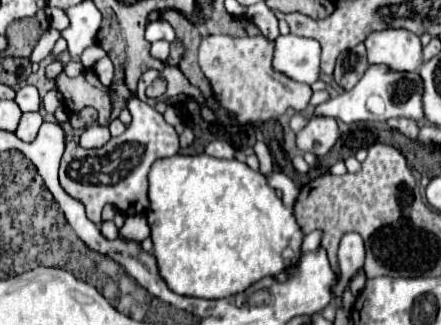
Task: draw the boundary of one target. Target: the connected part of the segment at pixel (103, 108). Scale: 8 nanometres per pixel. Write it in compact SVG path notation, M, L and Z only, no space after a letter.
M84 70L76 78L70 78L66 76L66 72L60 72L60 76L56 78L56 88L62 92L64 104L68 106L70 112L78 112L86 106L92 106L100 114L98 124L108 126L108 118L112 110L110 94L108 88L96 78L94 70Z

